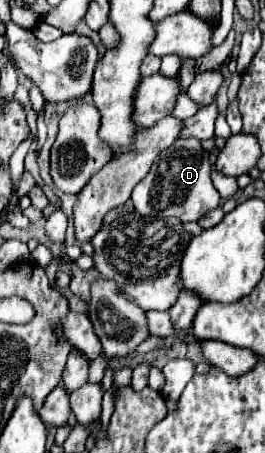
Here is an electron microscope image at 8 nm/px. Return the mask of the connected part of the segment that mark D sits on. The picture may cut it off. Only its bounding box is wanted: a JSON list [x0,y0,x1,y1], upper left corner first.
[132,139,220,221]

